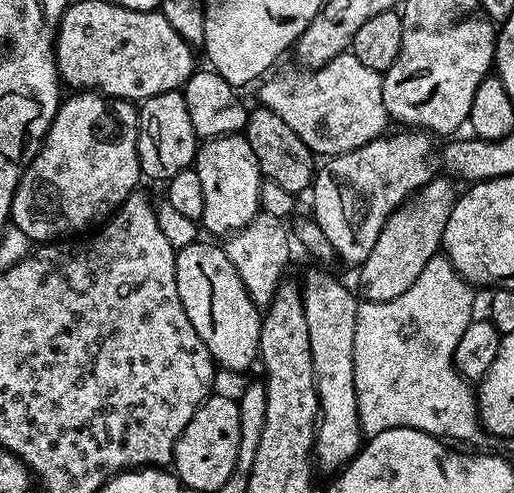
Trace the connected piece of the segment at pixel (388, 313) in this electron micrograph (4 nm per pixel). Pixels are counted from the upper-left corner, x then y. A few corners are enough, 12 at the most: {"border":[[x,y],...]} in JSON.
{"border":[[445,254],[356,313],[363,436],[487,442],[454,367],[475,288]]}

